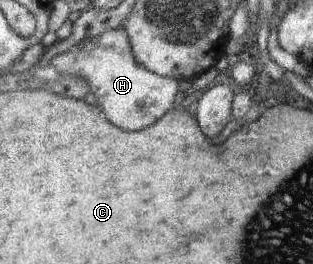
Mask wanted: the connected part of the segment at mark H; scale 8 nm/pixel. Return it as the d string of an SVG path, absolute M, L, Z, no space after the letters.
M124 27L107 31L97 39L85 40L72 51L58 54L52 58L52 65L60 73L71 73L73 78L83 79L109 122L123 130L138 131L151 126L175 108L181 98L175 79L149 72L137 62Z

